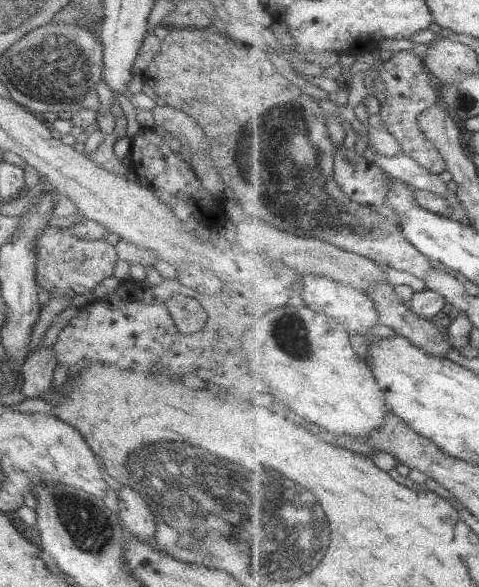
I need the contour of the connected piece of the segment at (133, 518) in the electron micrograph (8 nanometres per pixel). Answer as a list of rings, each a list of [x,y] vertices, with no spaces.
[[[127,485],[120,486],[117,498],[117,514],[122,527],[141,542],[147,543],[146,539],[154,539],[156,521],[143,498]]]

